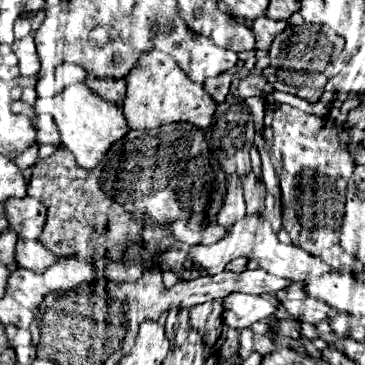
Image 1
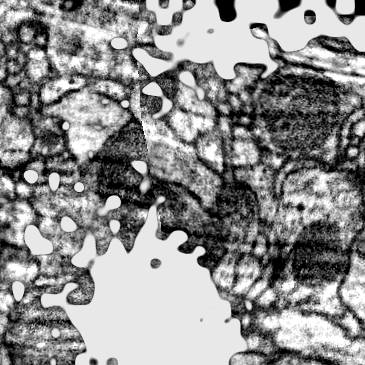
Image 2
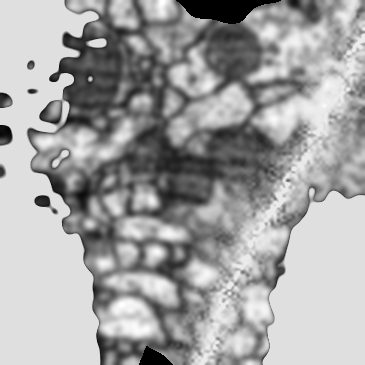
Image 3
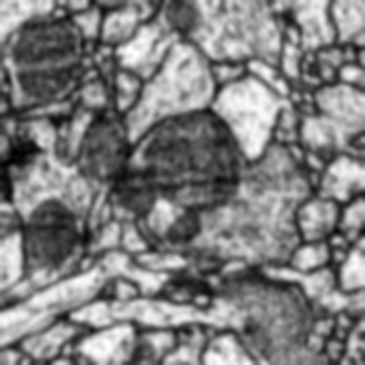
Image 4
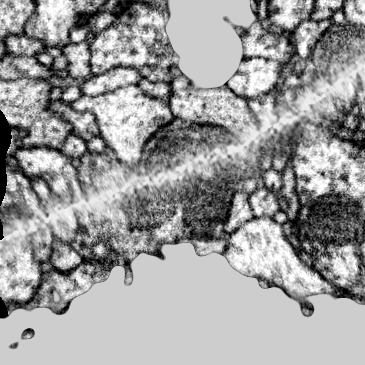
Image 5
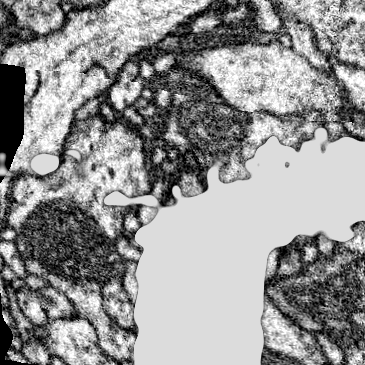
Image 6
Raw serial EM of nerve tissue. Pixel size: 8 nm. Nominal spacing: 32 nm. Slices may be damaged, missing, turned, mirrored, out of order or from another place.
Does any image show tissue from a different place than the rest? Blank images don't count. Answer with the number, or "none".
6

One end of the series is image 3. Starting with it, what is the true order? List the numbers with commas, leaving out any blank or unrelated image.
3, 2, 4, 1, 5

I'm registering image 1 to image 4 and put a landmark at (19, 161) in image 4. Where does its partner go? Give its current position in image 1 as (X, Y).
(338, 129)

